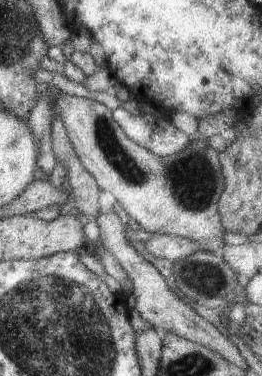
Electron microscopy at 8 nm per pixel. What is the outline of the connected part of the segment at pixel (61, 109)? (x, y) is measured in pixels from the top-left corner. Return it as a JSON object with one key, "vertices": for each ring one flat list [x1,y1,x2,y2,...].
{"vertices":[[53,86,49,87,49,93,55,99,56,114,62,115,64,127,70,133,72,145,78,151,78,157,80,157,86,171,96,179,100,189,110,192,116,198,116,202,122,206,122,209,132,220,140,225,142,230,194,240,203,251,210,253,221,249,225,243,224,235,222,235,223,225,219,212,219,199,225,188,225,177,219,160,219,152,211,148,206,140,214,134,227,134,230,127,233,127,236,121,240,120,238,112,224,110,202,118,199,120,197,130,199,138,191,140,190,146,168,157,158,157,134,143,130,137,126,137,122,127,119,127,113,119,113,112,102,103,86,99,86,97,68,95,68,93,63,93]]}

